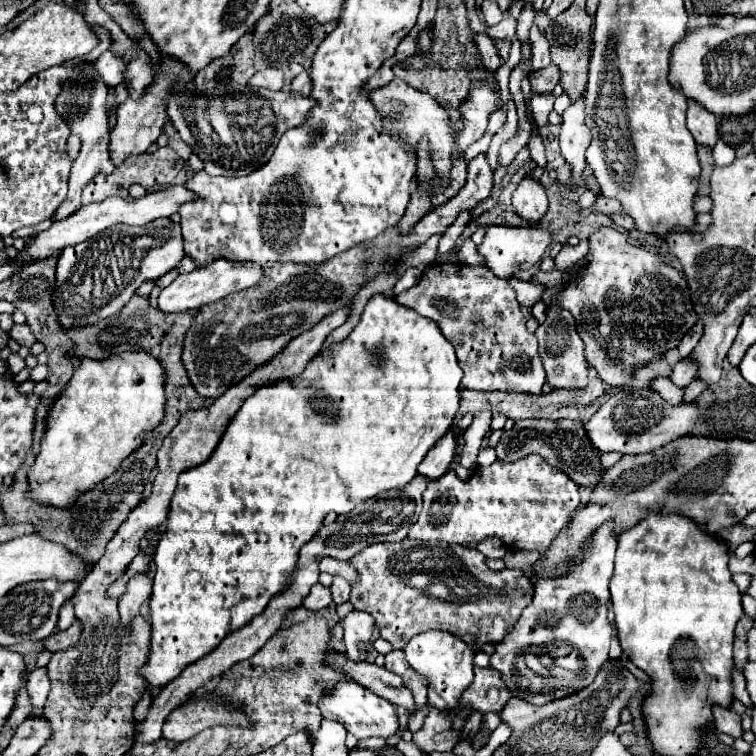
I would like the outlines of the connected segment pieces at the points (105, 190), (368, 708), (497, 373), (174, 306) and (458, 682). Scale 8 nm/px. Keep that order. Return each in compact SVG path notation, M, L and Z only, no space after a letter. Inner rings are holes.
M158 148L154 154L142 154L142 156L130 156L124 160L122 166L116 166L116 170L110 176L96 176L82 192L82 206L84 204L94 204L102 202L110 196L120 196L128 198L128 188L132 184L142 184L144 188L150 186L162 186L162 184L172 184L172 180L178 176L178 172L184 168L184 162L170 150L170 148Z
M342 682L342 684L334 686L328 694L324 694L320 700L320 712L324 718L340 722L348 730L348 734L356 736L358 740L364 740L370 736L390 738L400 730L394 706L388 700L374 696L370 690L366 690L354 682Z
M436 264L422 274L416 286L398 294L396 302L438 324L456 350L458 364L464 370L464 388L542 394L546 376L538 356L538 340L526 330L526 316L520 310L514 288L506 280L498 280L482 266Z
M216 260L214 264L206 268L196 268L188 274L178 276L170 286L166 286L160 296L158 296L158 308L166 314L174 312L188 312L188 310L198 310L206 304L212 304L228 294L234 294L238 290L254 286L262 276L262 268L256 264L230 264L230 260Z
M430 630L426 634L414 636L404 648L404 652L410 666L430 680L428 702L440 710L454 710L462 692L466 690L466 686L470 686L474 678L474 652L462 640L442 630Z

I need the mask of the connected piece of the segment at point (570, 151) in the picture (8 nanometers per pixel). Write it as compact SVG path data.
M584 98L570 104L562 118L564 122L562 122L562 132L560 132L560 148L562 148L564 160L572 168L572 176L568 178L566 188L578 190L578 186L582 184L584 168L586 168L584 152L592 140L590 128L584 122Z

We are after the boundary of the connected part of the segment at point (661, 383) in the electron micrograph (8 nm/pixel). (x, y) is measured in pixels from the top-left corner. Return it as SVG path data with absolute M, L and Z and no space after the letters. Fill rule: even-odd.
M656 378L654 382L652 382L652 390L654 392L658 392L668 404L680 404L680 400L682 400L682 388L676 388L674 384L672 384L672 380L670 378Z

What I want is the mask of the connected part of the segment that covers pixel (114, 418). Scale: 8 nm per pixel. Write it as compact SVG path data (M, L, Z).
M146 352L122 354L104 362L82 360L72 380L52 404L46 418L46 432L40 442L40 454L28 470L28 496L32 502L54 508L68 508L74 500L114 474L122 460L130 456L146 440L146 432L154 430L164 418L164 368Z

